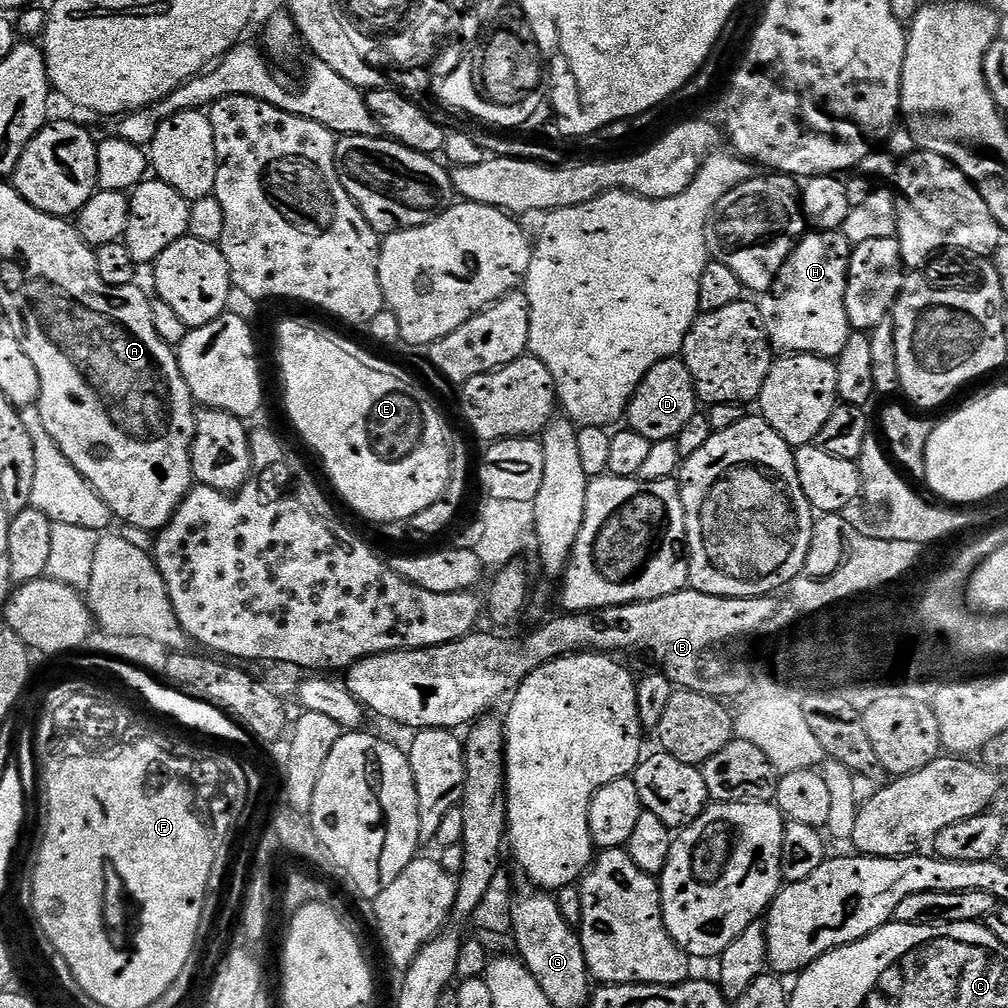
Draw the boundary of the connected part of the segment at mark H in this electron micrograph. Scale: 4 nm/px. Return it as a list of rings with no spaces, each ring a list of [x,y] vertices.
[[[809,231],[797,243],[796,249],[782,266],[778,278],[770,291],[763,297],[764,329],[768,331],[768,343],[780,354],[803,354],[835,358],[842,354],[850,329],[846,318],[846,278],[848,259],[852,248],[840,232]]]

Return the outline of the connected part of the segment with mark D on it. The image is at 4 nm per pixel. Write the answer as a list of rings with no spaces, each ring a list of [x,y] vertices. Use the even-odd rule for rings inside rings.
[[[683,359],[663,360],[658,362],[658,366],[651,368],[646,378],[642,378],[642,382],[636,387],[632,401],[628,403],[626,424],[642,434],[642,438],[653,442],[675,440],[682,426],[686,426],[686,422],[690,422],[690,418],[697,415],[696,404],[698,405],[696,387]]]

